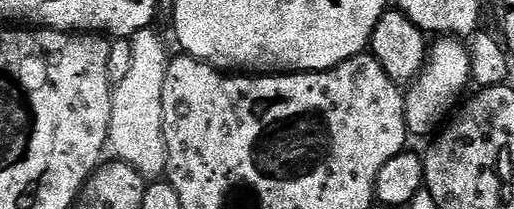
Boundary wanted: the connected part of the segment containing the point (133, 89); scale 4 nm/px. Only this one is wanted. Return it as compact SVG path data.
M155 29L138 31L130 36L132 43L133 59L129 73L125 81L121 81L113 87L111 93L111 138L109 140L110 150L115 150L120 160L128 163L137 173L143 175L144 180L155 181L167 170L167 150L163 140L163 114L161 113L161 93L165 85L165 73L169 62L167 47L163 44L161 36Z

